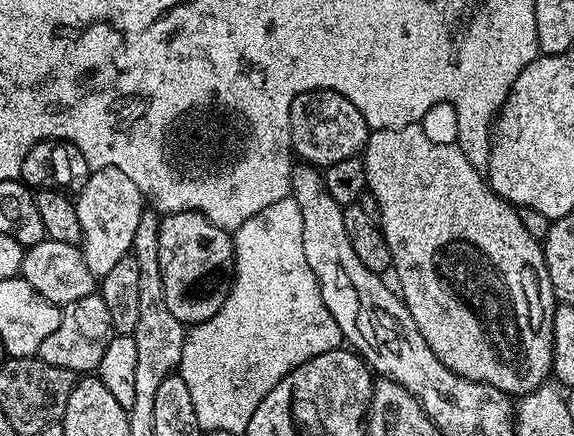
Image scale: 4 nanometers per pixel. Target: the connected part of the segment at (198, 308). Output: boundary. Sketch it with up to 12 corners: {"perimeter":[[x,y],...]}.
{"perimeter":[[198,212],[161,217],[164,301],[212,318],[234,278],[231,233]]}

